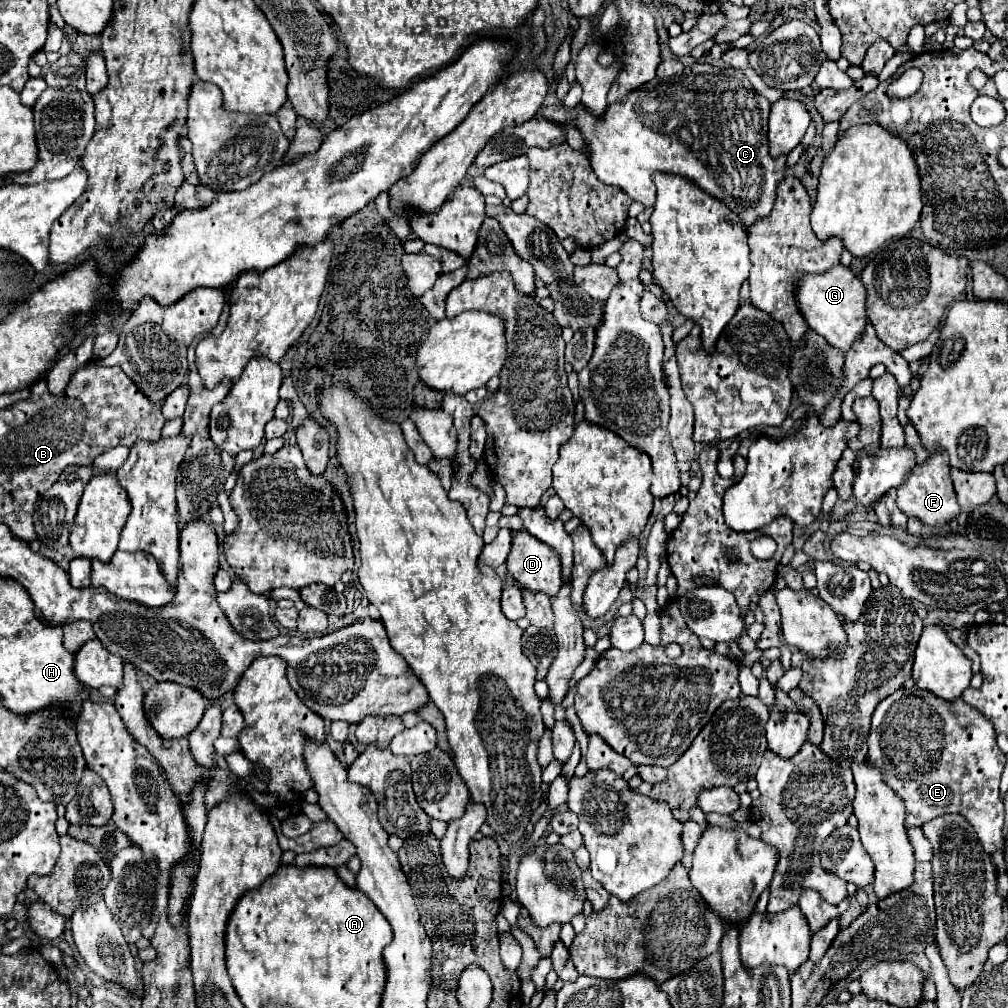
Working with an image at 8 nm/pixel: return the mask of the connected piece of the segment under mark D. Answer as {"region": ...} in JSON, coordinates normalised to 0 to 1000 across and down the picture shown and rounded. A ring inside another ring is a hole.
{"region":[[[523,527],[509,531],[507,549],[503,553],[505,570],[525,586],[537,586],[543,592],[551,592],[557,584],[557,559],[549,553],[549,547],[535,535],[529,535]]]}

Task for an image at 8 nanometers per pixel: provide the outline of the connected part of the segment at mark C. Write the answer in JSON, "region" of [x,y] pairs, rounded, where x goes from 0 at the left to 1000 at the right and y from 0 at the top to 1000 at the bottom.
{"region":[[[691,63],[691,72],[680,68],[676,76],[666,76],[660,82],[648,78],[640,86],[624,92],[620,102],[604,104],[596,120],[584,114],[580,108],[574,108],[572,124],[578,138],[582,140],[586,166],[594,180],[598,180],[600,184],[614,186],[628,199],[634,199],[640,205],[648,205],[648,172],[656,170],[676,174],[705,195],[717,199],[735,215],[739,227],[743,227],[753,217],[763,215],[771,195],[771,182],[779,176],[779,156],[765,158],[759,138],[763,106],[765,102],[747,88],[737,70],[715,70],[707,64]]]}

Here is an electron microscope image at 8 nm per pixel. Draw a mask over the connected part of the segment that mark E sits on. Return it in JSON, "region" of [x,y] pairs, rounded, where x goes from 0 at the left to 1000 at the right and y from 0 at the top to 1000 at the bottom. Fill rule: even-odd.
{"region":[[[912,682],[890,684],[876,693],[866,707],[860,755],[874,765],[876,775],[896,793],[900,807],[898,820],[916,820],[916,816],[932,809],[951,807],[963,816],[977,846],[987,846],[993,840],[997,803],[991,791],[991,775],[997,761],[997,747],[989,741],[985,717],[953,693],[949,693],[949,697],[938,697],[938,693],[930,693]]]}

